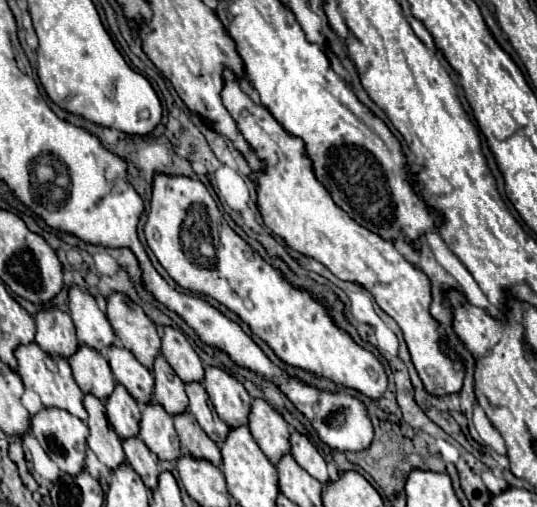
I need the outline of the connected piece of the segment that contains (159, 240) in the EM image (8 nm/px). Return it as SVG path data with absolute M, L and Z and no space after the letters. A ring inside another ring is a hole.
M156 174L144 236L158 262L178 286L210 296L236 312L284 364L308 370L318 378L328 378L338 386L354 388L372 400L382 398L386 392L388 378L380 360L358 346L348 332L336 328L326 308L312 300L308 292L284 282L280 272L266 264L226 224L200 180ZM246 302L252 302L252 308L246 308Z

